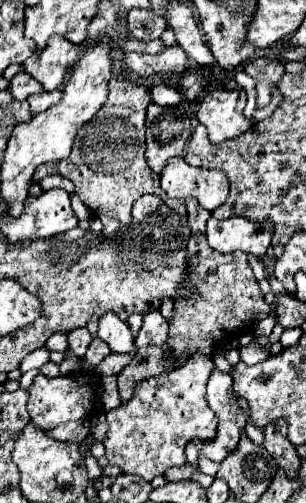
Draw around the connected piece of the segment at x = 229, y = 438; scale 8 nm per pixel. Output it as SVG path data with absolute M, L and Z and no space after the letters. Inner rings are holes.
M214 367L208 385L206 385L206 399L210 409L214 411L220 425L218 425L218 435L214 443L202 443L202 441L190 441L186 445L186 455L188 463L196 465L200 455L212 459L212 461L222 461L240 441L242 429L246 425L246 415L228 395L230 389L230 375L222 373L218 367ZM224 455L224 457L222 457Z

